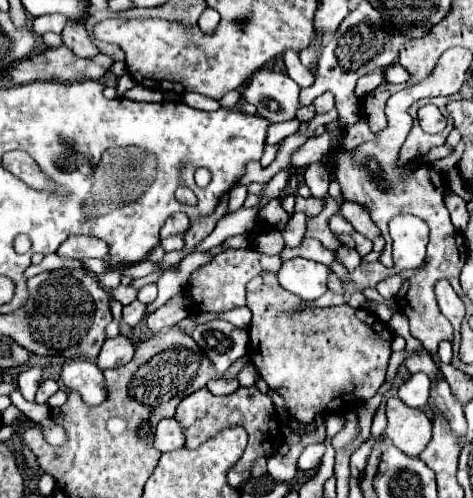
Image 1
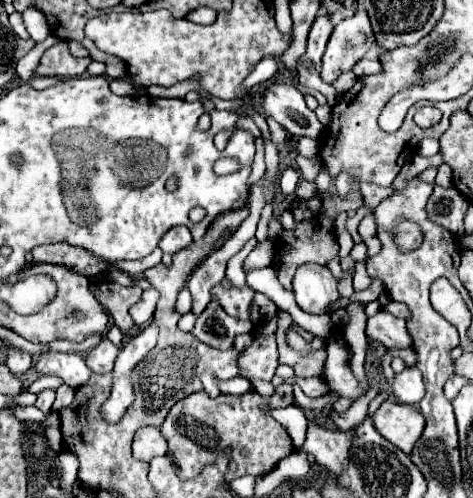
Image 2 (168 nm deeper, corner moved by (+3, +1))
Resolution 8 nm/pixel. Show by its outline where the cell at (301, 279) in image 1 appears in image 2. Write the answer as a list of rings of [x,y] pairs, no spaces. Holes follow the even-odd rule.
[[[305,264],[293,278],[293,292],[299,308],[309,314],[327,314],[339,298],[337,280],[325,266]]]

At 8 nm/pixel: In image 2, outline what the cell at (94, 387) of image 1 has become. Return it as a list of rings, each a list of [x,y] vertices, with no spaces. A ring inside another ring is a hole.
[[[53,350],[39,354],[39,358],[33,364],[33,372],[37,376],[55,374],[55,376],[63,378],[63,382],[71,388],[83,386],[91,376],[91,370],[87,368],[81,354],[61,354],[61,352],[53,352]]]

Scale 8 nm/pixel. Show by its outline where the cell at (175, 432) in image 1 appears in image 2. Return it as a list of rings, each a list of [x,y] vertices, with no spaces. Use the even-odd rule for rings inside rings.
[[[139,428],[133,438],[133,456],[137,460],[149,462],[155,456],[165,456],[167,444],[159,428]]]

